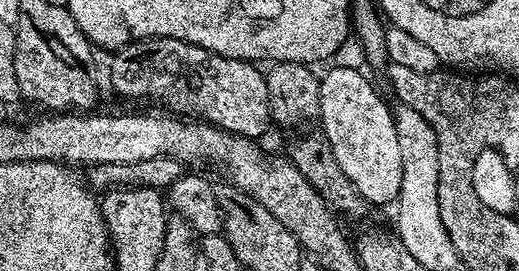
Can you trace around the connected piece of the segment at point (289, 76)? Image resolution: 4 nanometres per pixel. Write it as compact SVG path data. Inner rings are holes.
M305 63L270 64L271 72L266 72L267 102L265 104L273 127L283 134L288 143L286 158L313 185L315 192L321 197L332 215L343 219L363 219L369 210L367 200L357 193L353 181L345 177L341 165L337 165L337 157L323 133L323 124L319 118L319 80L312 68Z

